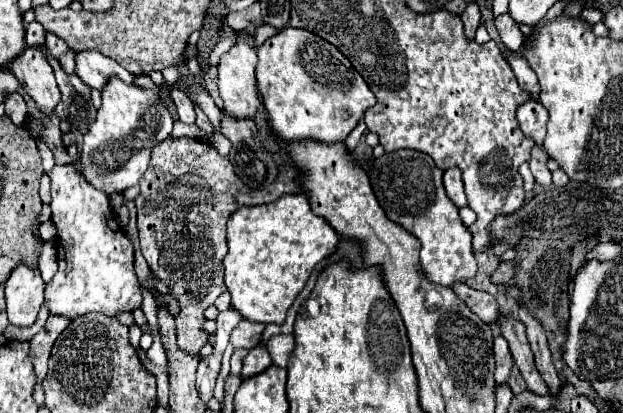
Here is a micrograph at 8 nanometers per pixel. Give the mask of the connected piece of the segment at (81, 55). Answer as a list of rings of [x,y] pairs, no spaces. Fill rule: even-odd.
[[[81,50],[75,54],[75,74],[89,84],[91,88],[103,88],[105,82],[111,76],[117,76],[121,80],[125,80],[131,85],[135,80],[135,74],[131,74],[129,70],[121,68],[115,60],[105,58],[101,52],[97,50]]]

